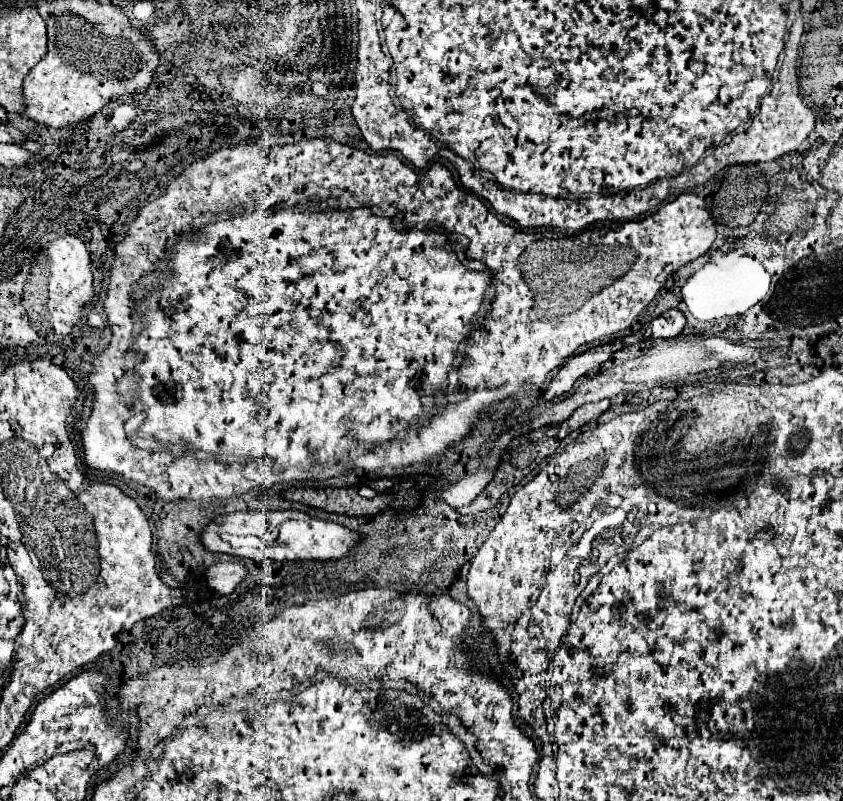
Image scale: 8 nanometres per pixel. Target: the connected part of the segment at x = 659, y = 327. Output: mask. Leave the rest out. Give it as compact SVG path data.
M672 308L652 320L652 338L674 338L682 332L686 318L680 310Z

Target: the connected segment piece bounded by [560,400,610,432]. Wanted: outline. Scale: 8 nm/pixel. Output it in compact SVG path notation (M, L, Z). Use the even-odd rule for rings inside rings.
M600 400L600 402L592 402L592 404L584 404L580 406L568 420L564 420L560 424L560 430L566 430L566 432L572 432L576 428L580 428L582 424L588 424L592 420L596 420L602 412L606 412L610 406L610 400Z

